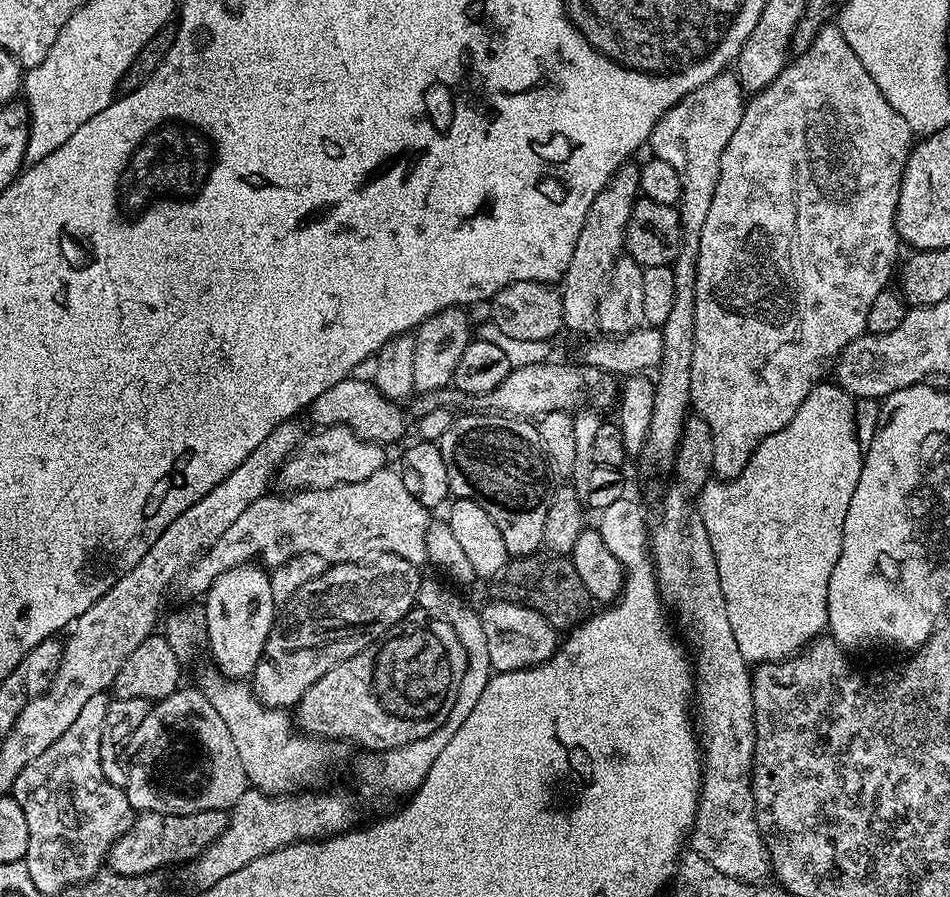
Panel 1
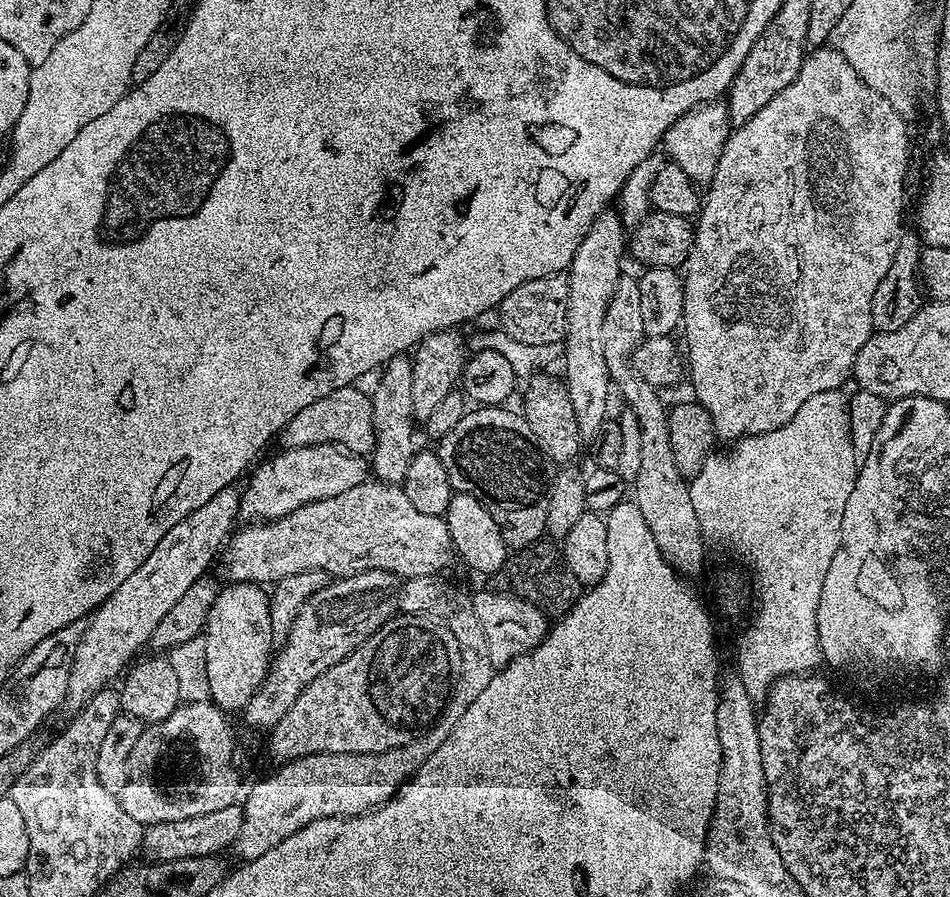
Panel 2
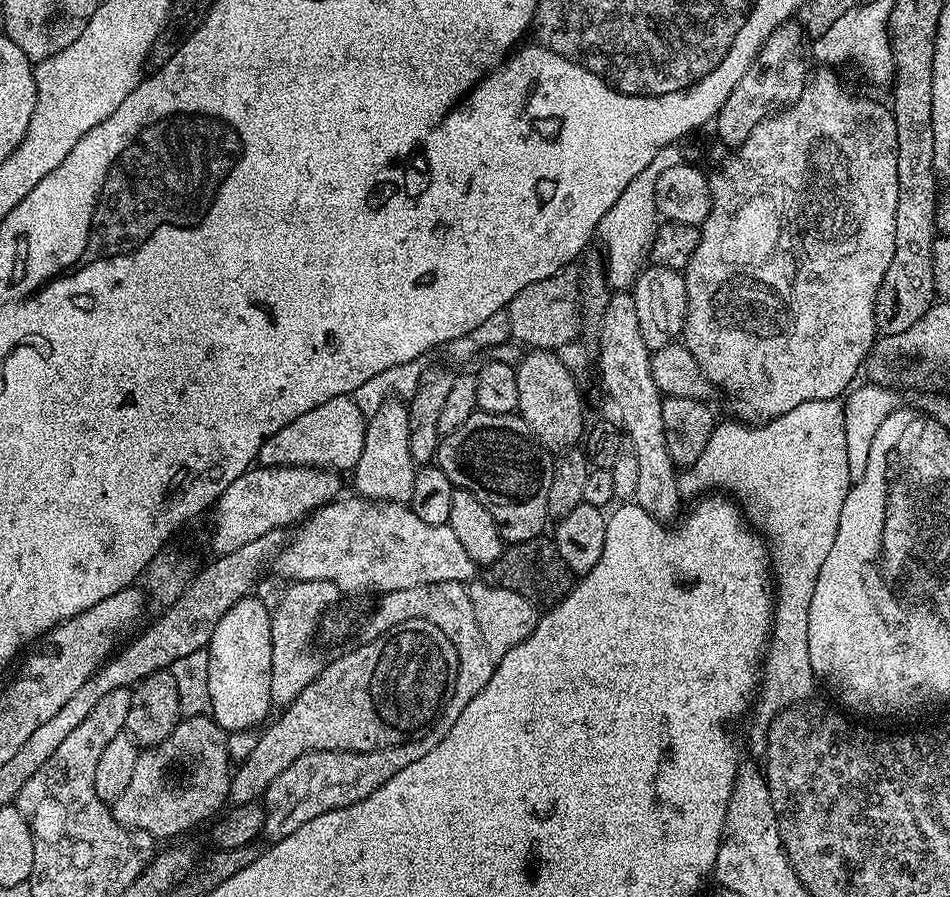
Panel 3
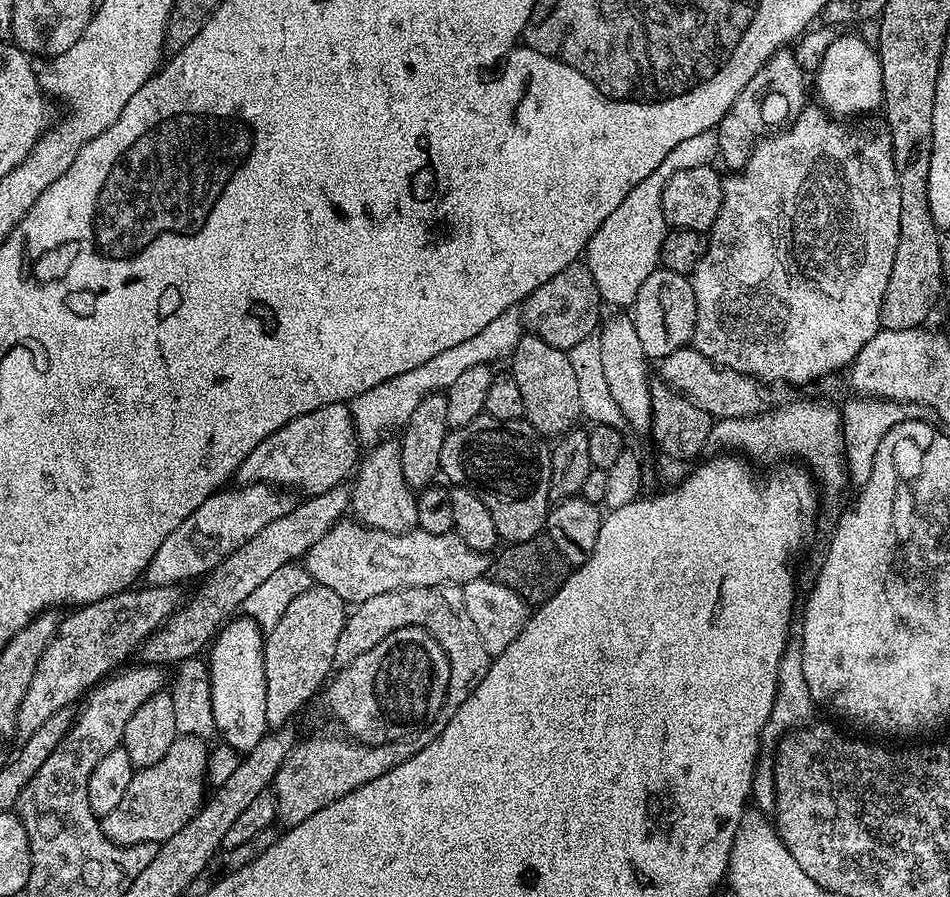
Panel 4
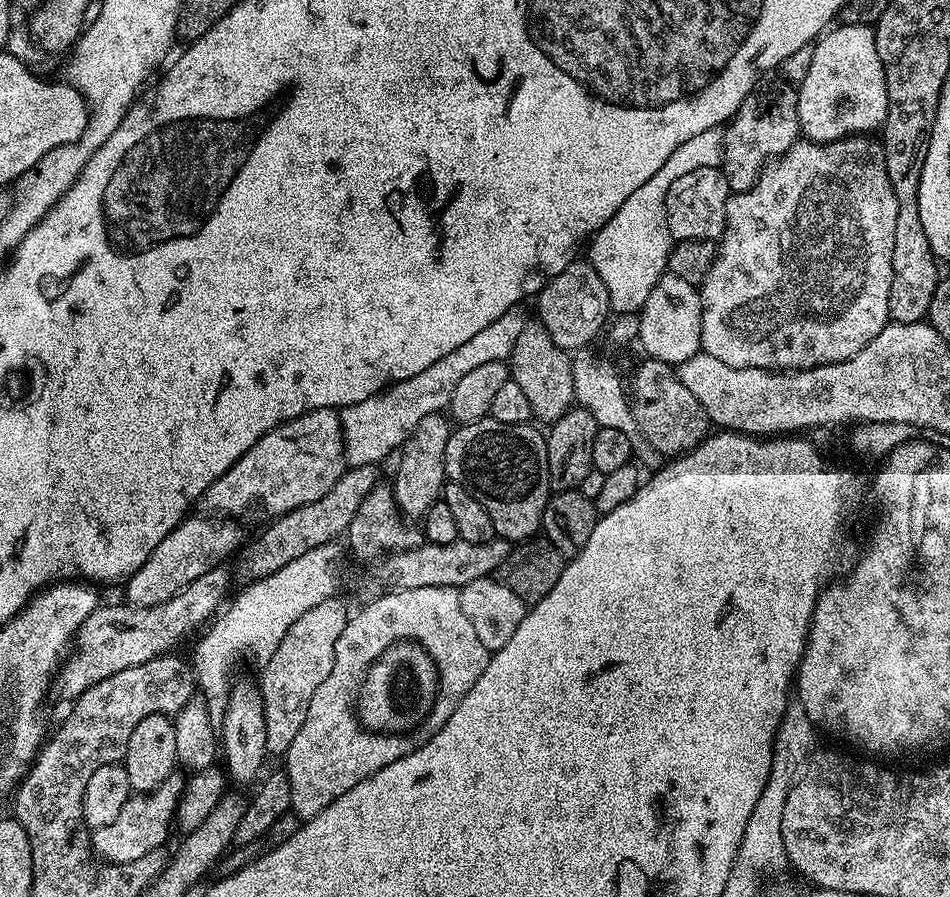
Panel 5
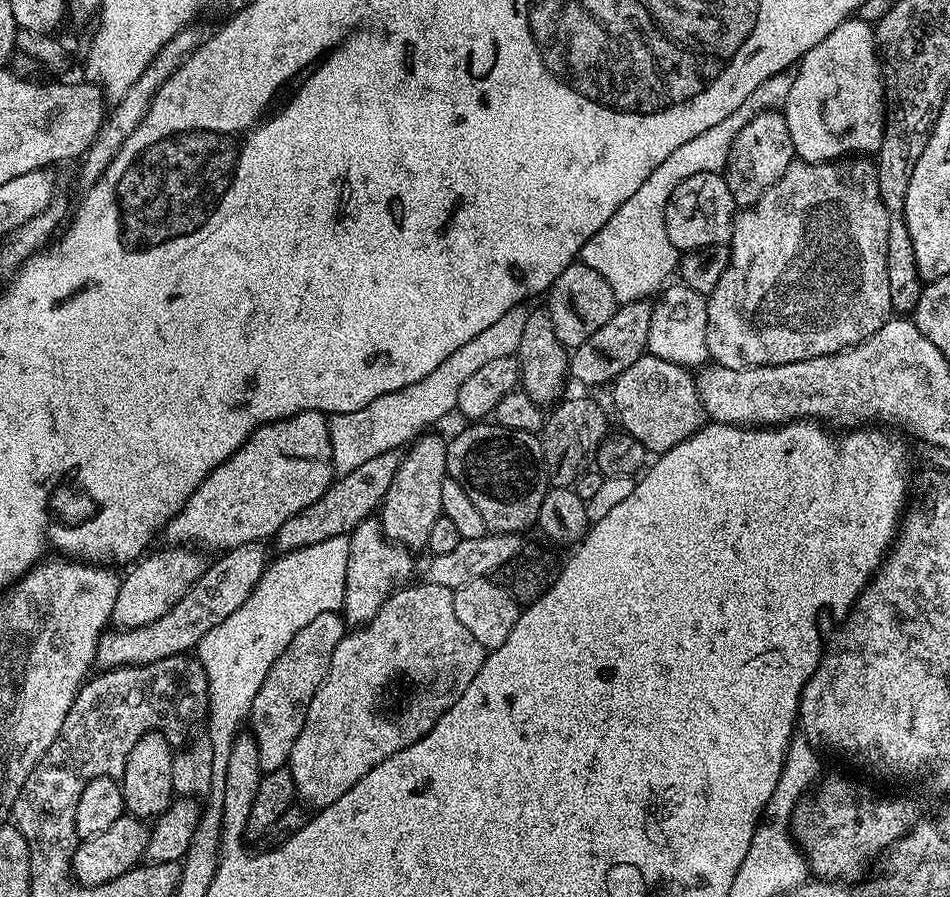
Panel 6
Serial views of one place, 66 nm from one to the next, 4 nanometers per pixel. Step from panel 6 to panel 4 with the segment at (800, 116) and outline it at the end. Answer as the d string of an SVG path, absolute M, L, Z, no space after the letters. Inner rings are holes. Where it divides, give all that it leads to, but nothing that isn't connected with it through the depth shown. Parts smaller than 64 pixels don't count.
M840 36L833 39L814 74L819 107L833 118L860 118L881 107L884 102L880 53L860 36Z

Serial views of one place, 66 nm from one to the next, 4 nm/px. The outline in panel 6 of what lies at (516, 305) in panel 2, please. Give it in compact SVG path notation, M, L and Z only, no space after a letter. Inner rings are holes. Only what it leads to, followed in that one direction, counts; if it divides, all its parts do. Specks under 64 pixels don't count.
M583 262L566 266L566 270L558 274L558 278L548 289L546 299L548 299L546 311L553 324L554 333L557 334L558 341L568 350L582 346L582 342L586 342L590 334L602 330L602 326L610 322L618 307L614 290L610 290L610 282L606 282L606 278L598 274L598 270L586 266Z

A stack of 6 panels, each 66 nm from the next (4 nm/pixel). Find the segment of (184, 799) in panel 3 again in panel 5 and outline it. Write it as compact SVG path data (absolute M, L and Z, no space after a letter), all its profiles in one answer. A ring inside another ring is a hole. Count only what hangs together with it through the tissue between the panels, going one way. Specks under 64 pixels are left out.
M173 774L168 776L166 782L162 782L153 792L129 796L126 806L122 806L118 818L114 818L110 826L91 829L90 843L93 853L108 864L129 864L160 850L160 847L168 840L168 827L170 829L173 827L176 804L182 796L185 783L184 776Z

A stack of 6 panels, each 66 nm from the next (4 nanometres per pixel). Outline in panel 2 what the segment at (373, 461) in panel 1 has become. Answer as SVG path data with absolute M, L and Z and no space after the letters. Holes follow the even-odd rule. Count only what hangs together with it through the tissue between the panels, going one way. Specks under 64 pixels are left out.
M338 444L284 448L273 460L259 463L247 477L248 485L240 492L240 516L248 522L280 520L310 502L322 502L322 498L335 498L345 490L354 490L369 476L369 461Z

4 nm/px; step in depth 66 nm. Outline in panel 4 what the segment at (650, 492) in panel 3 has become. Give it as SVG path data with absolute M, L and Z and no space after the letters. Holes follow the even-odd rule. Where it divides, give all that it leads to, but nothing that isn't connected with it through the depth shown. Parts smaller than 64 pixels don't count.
M616 314L616 317L603 323L599 331L601 338L601 357L603 373L610 386L611 397L618 402L622 415L629 429L636 432L651 433L652 430L652 389L648 380L650 361L642 350L642 342L634 328L631 315Z

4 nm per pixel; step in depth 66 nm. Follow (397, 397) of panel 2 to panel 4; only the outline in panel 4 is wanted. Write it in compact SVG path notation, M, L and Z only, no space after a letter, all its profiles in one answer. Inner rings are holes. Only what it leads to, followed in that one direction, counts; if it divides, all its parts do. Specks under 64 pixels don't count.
M384 438L380 443L367 449L368 457L359 461L354 472L356 485L350 488L350 512L359 523L366 528L377 528L379 532L410 532L418 525L418 510L416 509L417 493L408 487L406 478L402 478L402 458L400 457L400 442L396 438Z

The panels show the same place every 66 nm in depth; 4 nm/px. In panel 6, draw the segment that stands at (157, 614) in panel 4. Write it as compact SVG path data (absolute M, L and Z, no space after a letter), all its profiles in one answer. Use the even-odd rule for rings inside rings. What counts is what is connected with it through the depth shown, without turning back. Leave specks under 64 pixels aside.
M263 543L243 544L237 548L227 549L221 560L212 560L208 569L194 582L194 586L162 618L137 628L113 627L100 633L100 641L96 647L95 667L100 670L126 668L130 664L149 664L162 658L182 656L191 653L218 622L230 618L246 598L258 586L265 568L270 563L270 555Z

